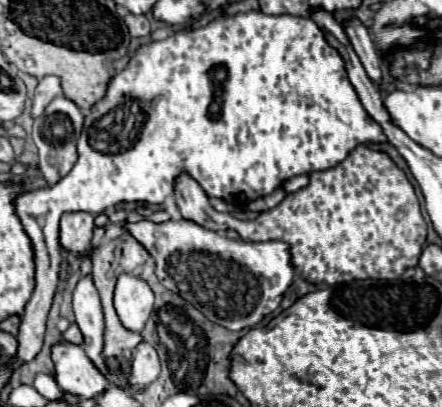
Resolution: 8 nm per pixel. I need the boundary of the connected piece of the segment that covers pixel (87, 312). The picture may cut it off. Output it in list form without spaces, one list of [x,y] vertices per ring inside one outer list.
[[[82,277],[74,289],[74,313],[76,323],[84,335],[84,351],[92,359],[92,363],[112,381],[120,383],[116,375],[112,375],[102,357],[102,333],[104,333],[104,319],[102,319],[102,305],[100,297],[96,293],[96,287],[92,283],[92,277]]]

